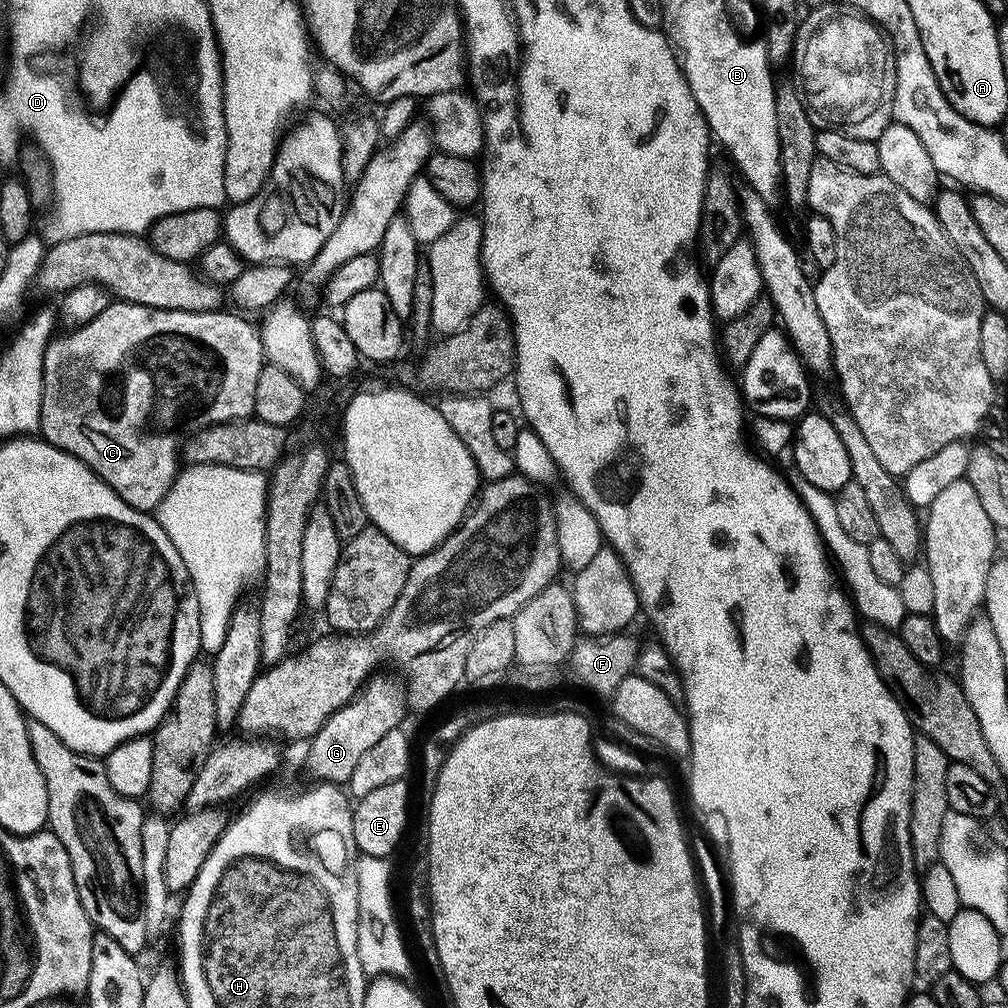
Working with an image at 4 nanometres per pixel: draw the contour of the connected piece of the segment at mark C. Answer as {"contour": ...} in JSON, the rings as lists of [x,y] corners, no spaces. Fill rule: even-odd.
{"contour":[[[116,302],[111,308],[98,314],[98,318],[94,318],[94,322],[64,334],[68,336],[57,335],[49,343],[44,355],[44,393],[42,394],[42,418],[40,419],[39,435],[58,450],[81,460],[103,484],[110,486],[110,490],[114,490],[114,494],[118,494],[118,498],[122,498],[122,502],[126,502],[126,506],[139,512],[155,513],[172,488],[176,477],[182,471],[182,440],[172,436],[172,431],[175,428],[182,427],[187,420],[200,420],[203,416],[205,420],[203,423],[211,426],[251,420],[256,415],[258,378],[266,366],[263,340],[260,337],[261,329],[248,321],[251,319],[240,314],[231,316],[226,311],[168,312],[166,309],[144,308],[141,305]]]}

